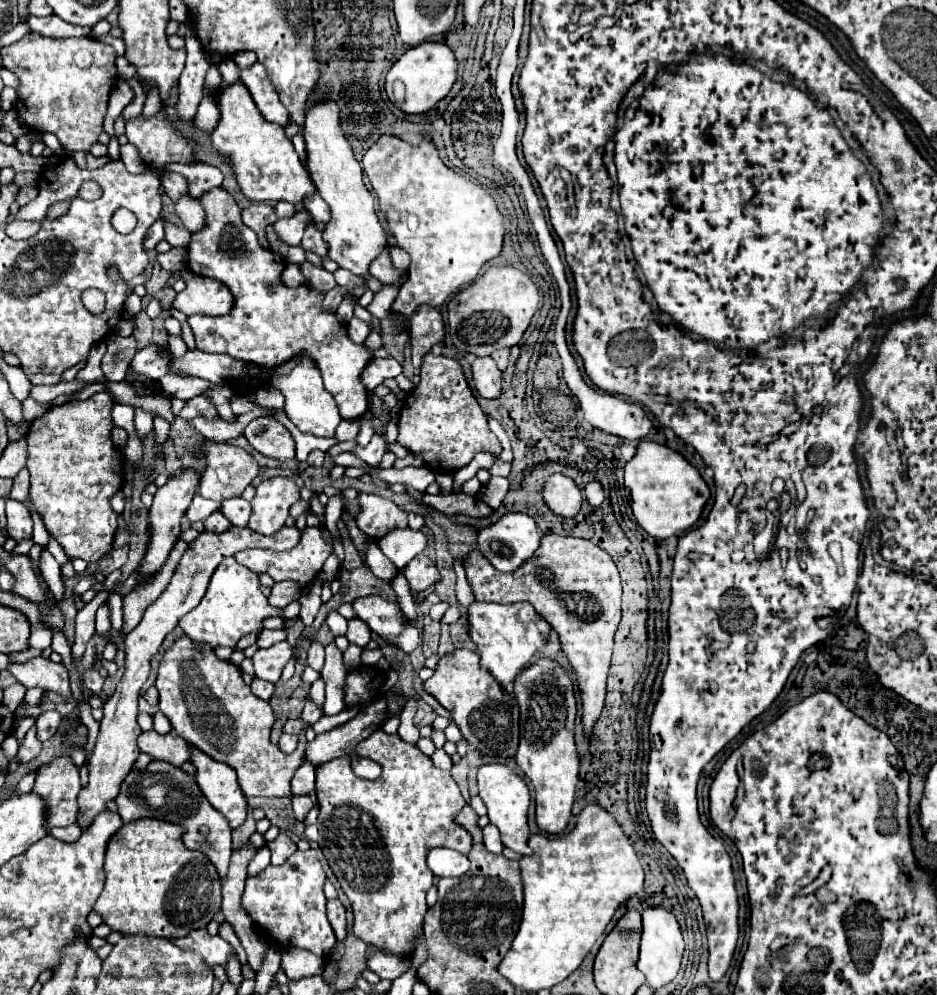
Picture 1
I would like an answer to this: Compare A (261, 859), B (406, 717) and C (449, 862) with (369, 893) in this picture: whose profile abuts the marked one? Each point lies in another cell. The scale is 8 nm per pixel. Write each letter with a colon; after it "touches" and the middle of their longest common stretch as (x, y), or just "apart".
A: apart
B: touches (405, 740)
C: touches (441, 847)

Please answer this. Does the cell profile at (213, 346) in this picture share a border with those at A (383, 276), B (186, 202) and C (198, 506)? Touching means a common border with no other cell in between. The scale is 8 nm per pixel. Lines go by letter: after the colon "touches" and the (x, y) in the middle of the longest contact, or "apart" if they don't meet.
A: apart
B: touches (204, 216)
C: apart

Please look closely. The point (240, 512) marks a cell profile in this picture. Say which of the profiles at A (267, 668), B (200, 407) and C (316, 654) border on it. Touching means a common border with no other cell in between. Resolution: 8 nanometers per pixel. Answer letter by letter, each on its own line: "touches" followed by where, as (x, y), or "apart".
A: apart
B: apart
C: apart

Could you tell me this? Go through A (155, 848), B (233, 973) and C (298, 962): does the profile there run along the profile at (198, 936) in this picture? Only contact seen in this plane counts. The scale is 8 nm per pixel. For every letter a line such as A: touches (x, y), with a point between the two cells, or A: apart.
A: touches (189, 932)
B: touches (227, 958)
C: apart

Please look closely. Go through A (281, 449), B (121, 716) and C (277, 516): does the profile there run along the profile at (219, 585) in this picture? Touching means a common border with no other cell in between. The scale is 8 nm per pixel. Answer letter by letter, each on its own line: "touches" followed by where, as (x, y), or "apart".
A: apart
B: touches (205, 589)
C: apart

